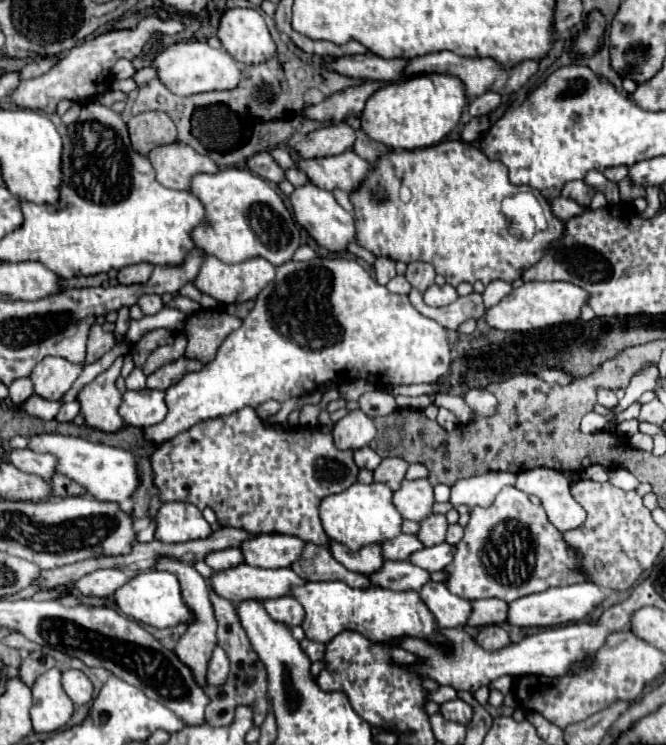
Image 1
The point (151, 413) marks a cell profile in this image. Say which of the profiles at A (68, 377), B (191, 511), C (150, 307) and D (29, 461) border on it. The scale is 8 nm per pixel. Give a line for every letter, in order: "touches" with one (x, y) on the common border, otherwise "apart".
A: apart
B: apart
C: apart
D: apart

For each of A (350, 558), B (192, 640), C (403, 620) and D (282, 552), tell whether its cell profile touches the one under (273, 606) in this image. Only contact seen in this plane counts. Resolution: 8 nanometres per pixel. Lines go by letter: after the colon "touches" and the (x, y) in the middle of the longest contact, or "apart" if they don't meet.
A: apart
B: apart
C: touches (301, 606)
D: apart

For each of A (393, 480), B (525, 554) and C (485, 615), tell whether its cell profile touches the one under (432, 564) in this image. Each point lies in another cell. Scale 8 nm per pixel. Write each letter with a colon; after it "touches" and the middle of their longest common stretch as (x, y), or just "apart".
A: apart
B: touches (451, 559)
C: apart

